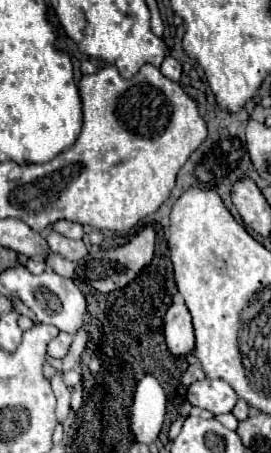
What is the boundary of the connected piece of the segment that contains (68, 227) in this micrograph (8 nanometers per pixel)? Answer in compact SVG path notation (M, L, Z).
M57 221L51 225L51 229L69 237L69 239L83 239L83 235L85 235L83 227L79 223L73 223L73 221Z

